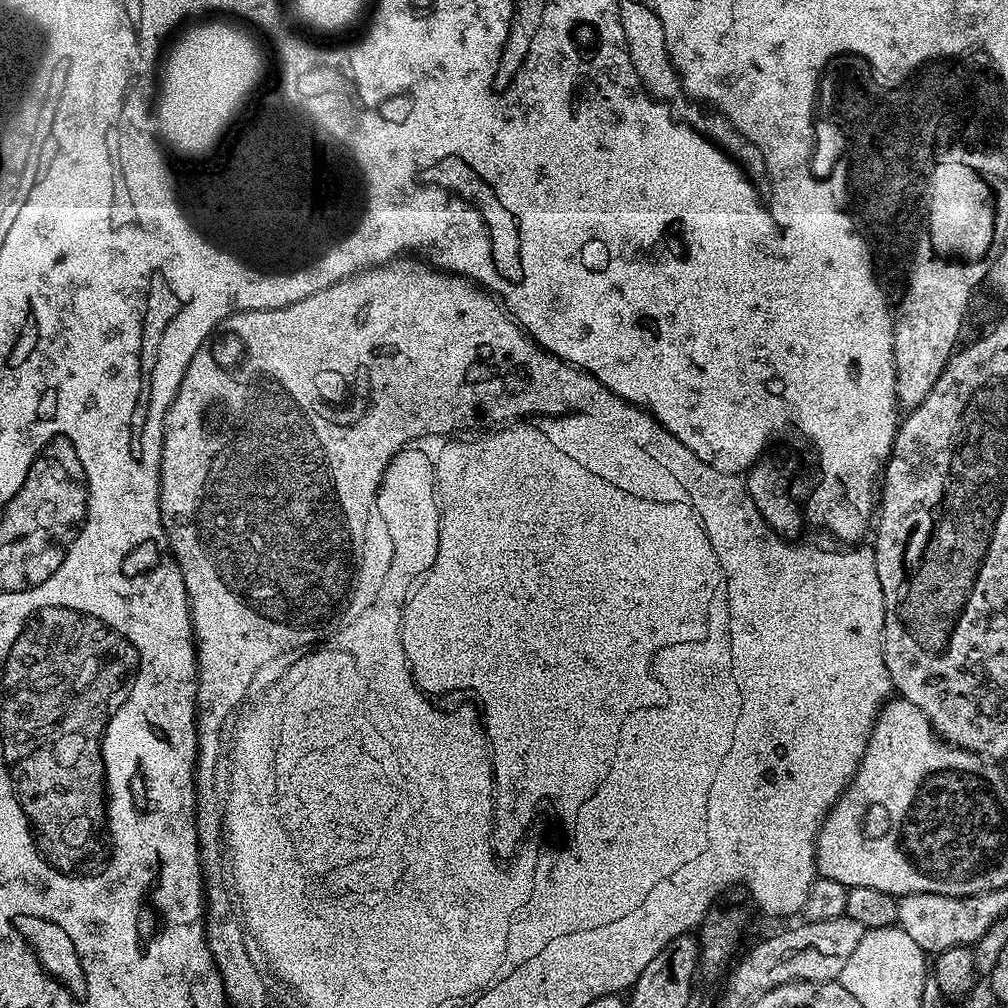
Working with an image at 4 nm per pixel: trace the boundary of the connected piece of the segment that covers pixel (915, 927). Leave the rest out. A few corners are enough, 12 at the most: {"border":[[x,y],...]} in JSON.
{"border":[[997,892],[901,896],[897,925],[928,954],[972,946],[1003,917]]}

